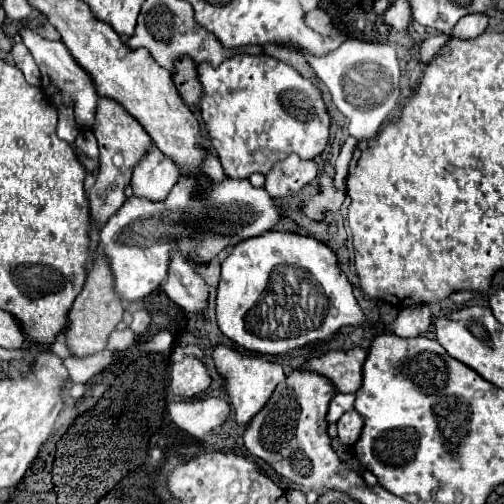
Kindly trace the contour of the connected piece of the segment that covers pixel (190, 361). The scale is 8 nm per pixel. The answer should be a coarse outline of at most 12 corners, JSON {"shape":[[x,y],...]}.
{"shape":[[194,356],[172,364],[169,389],[192,398],[210,386],[206,366]]}

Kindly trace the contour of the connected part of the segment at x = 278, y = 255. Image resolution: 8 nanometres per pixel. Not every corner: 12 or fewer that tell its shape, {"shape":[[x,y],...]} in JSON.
{"shape":[[270,230],[222,262],[220,330],[284,354],[368,316],[336,254]]}

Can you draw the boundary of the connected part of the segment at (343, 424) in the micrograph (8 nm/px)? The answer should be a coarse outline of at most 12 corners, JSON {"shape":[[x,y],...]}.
{"shape":[[356,410],[338,420],[338,440],[354,444],[364,420]]}

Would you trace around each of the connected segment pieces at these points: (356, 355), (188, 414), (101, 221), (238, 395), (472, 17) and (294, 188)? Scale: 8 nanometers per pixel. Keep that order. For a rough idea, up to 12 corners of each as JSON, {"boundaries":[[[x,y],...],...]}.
{"boundaries":[[[362,348],[330,350],[300,370],[328,378],[336,392],[362,384]],[[216,396],[170,402],[180,430],[206,438],[226,422],[230,404]],[[98,102],[100,168],[88,200],[100,230],[126,202],[154,142],[120,104]],[[228,346],[212,350],[246,428],[286,378],[282,366],[242,356]],[[468,14],[452,28],[452,38],[474,40],[488,26],[486,14]],[[290,154],[266,174],[272,198],[296,196],[318,164]]]}

